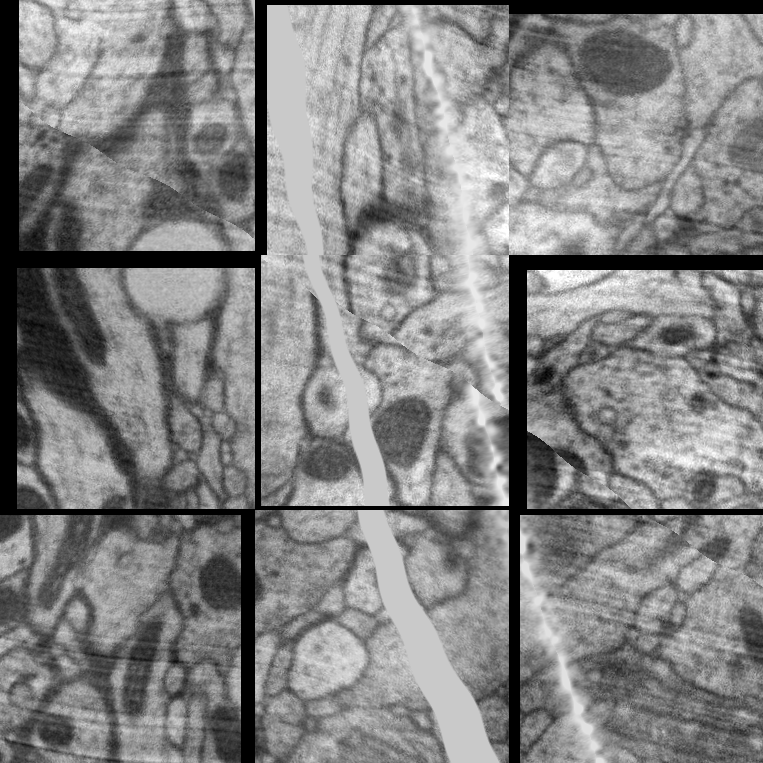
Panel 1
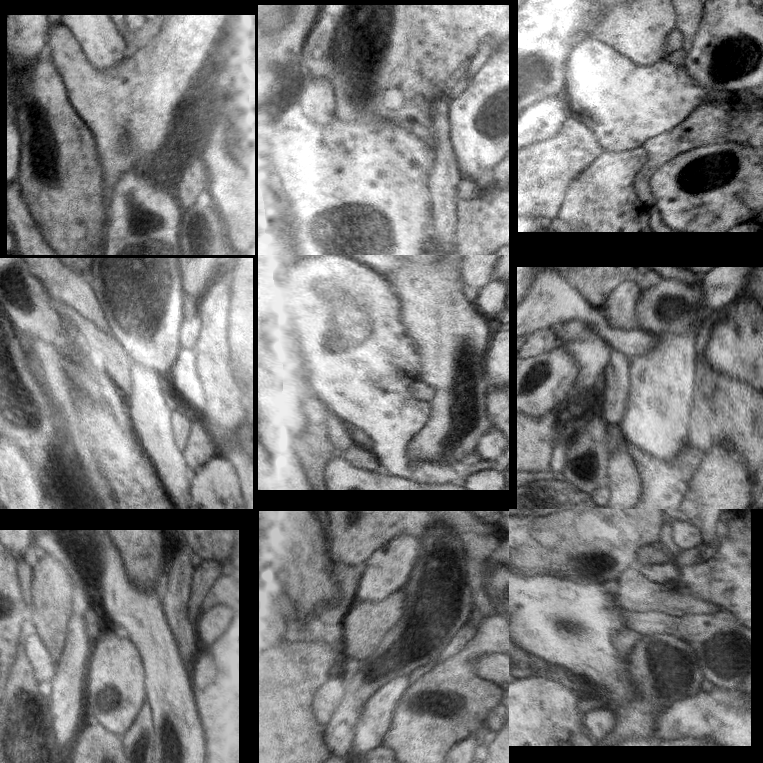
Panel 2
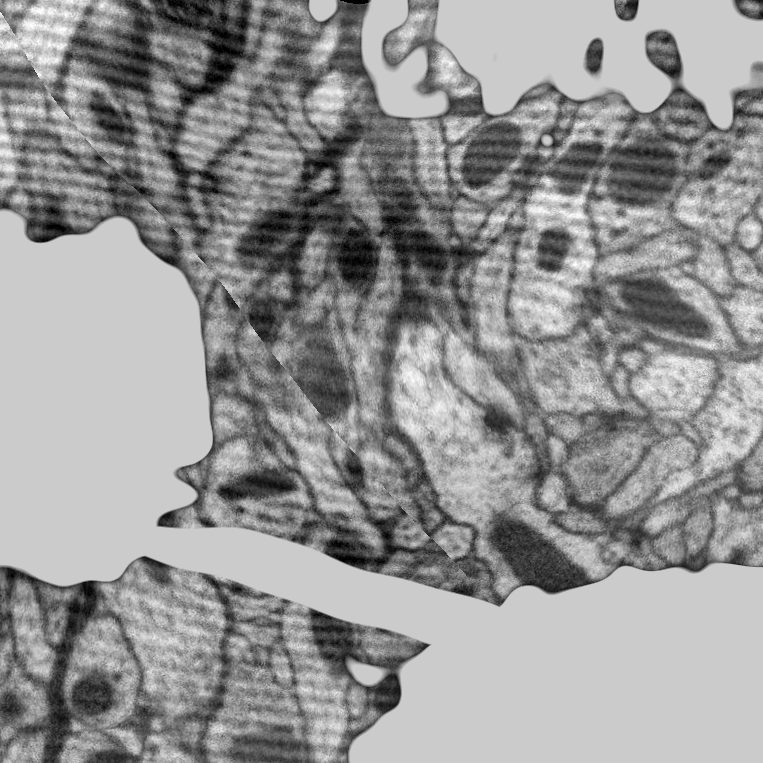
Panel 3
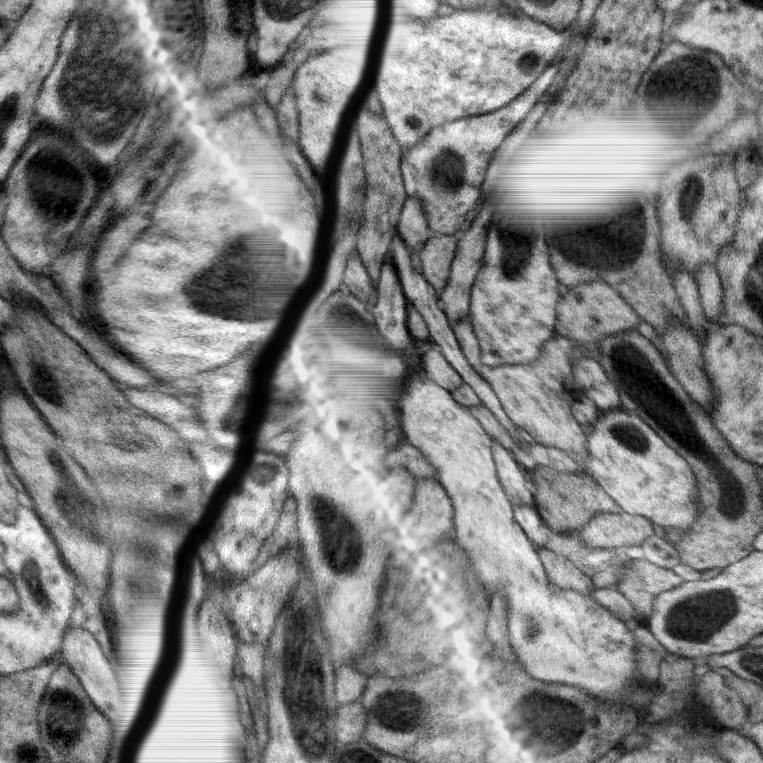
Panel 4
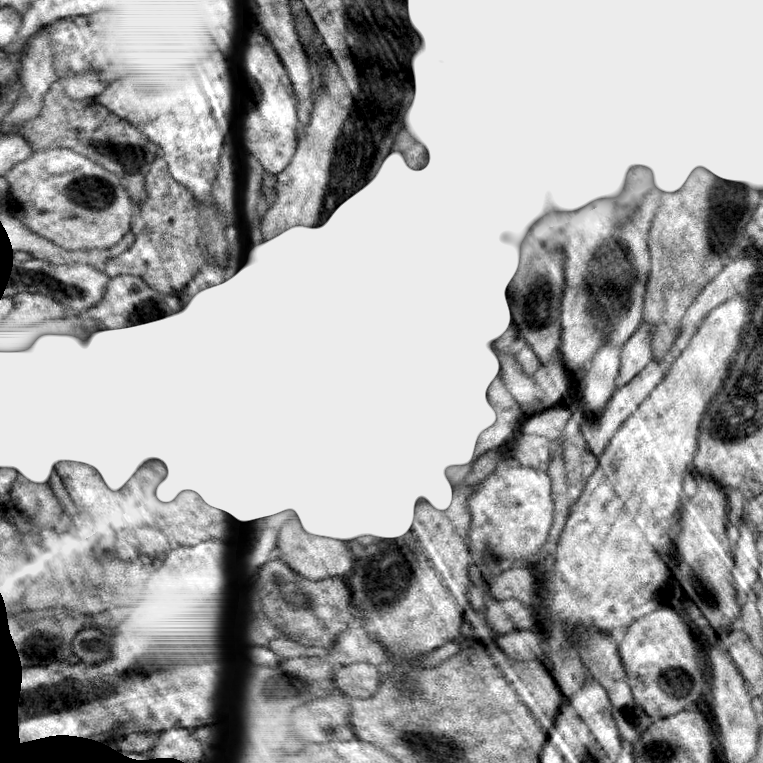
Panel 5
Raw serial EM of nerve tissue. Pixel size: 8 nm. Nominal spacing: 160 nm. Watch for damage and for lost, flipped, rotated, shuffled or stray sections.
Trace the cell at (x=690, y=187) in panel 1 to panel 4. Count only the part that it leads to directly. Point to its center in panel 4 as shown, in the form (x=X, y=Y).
(x=696, y=206)

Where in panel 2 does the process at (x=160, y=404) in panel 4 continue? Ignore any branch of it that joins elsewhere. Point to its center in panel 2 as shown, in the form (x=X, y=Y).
(x=66, y=287)

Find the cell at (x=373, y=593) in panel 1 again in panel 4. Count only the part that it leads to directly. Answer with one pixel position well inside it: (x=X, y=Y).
(x=431, y=512)

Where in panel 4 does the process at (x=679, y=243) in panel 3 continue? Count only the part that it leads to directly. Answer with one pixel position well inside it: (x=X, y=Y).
(x=597, y=308)

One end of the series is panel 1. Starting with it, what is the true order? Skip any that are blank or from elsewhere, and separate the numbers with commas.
1, 2, 5, 3, 4

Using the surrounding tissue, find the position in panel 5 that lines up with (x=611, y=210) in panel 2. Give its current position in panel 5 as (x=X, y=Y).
(x=175, y=235)

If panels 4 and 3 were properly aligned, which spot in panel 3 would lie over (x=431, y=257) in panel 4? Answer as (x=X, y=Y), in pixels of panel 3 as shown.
(x=470, y=216)

